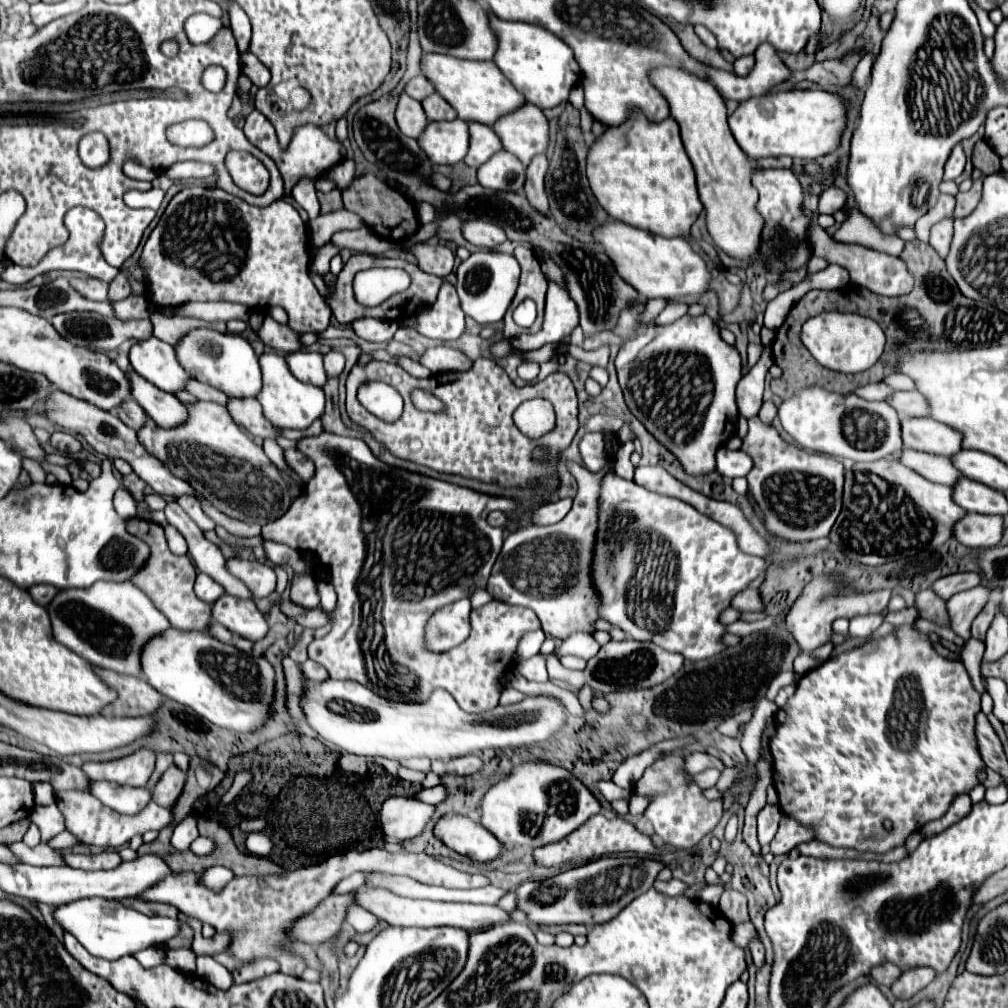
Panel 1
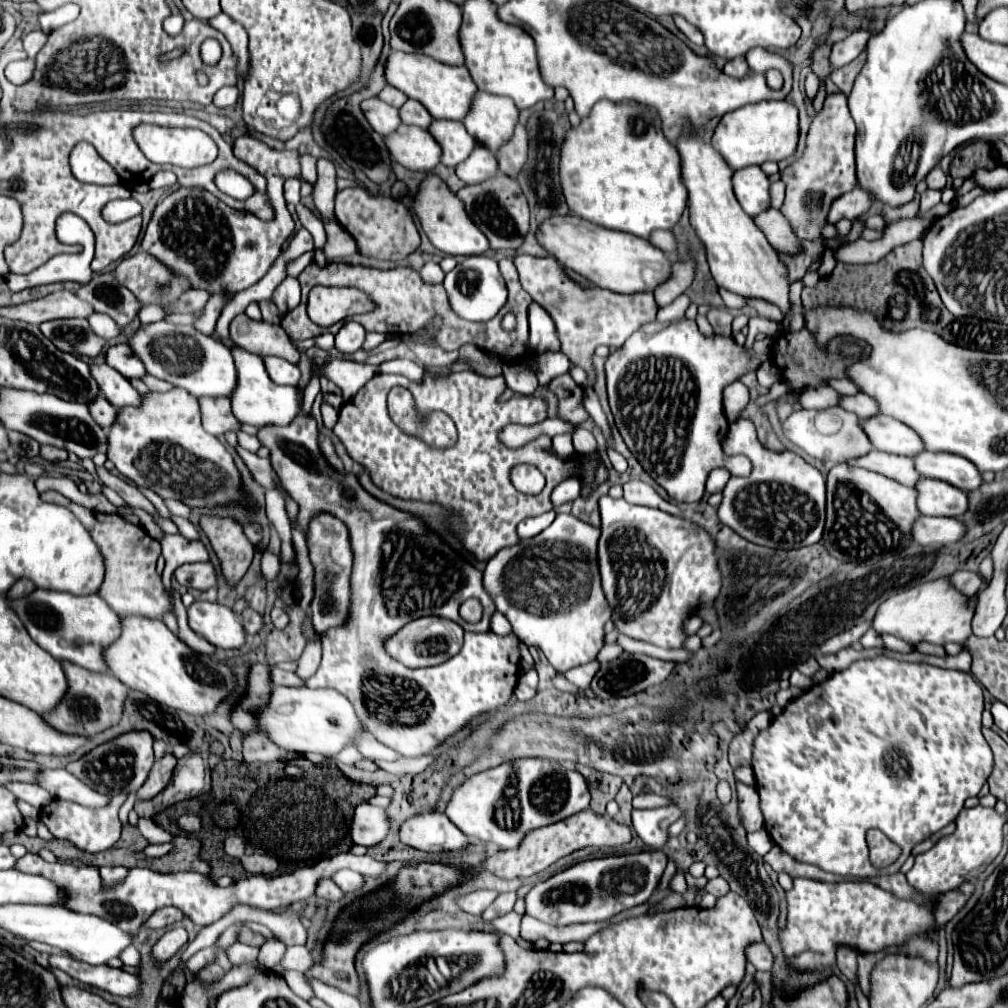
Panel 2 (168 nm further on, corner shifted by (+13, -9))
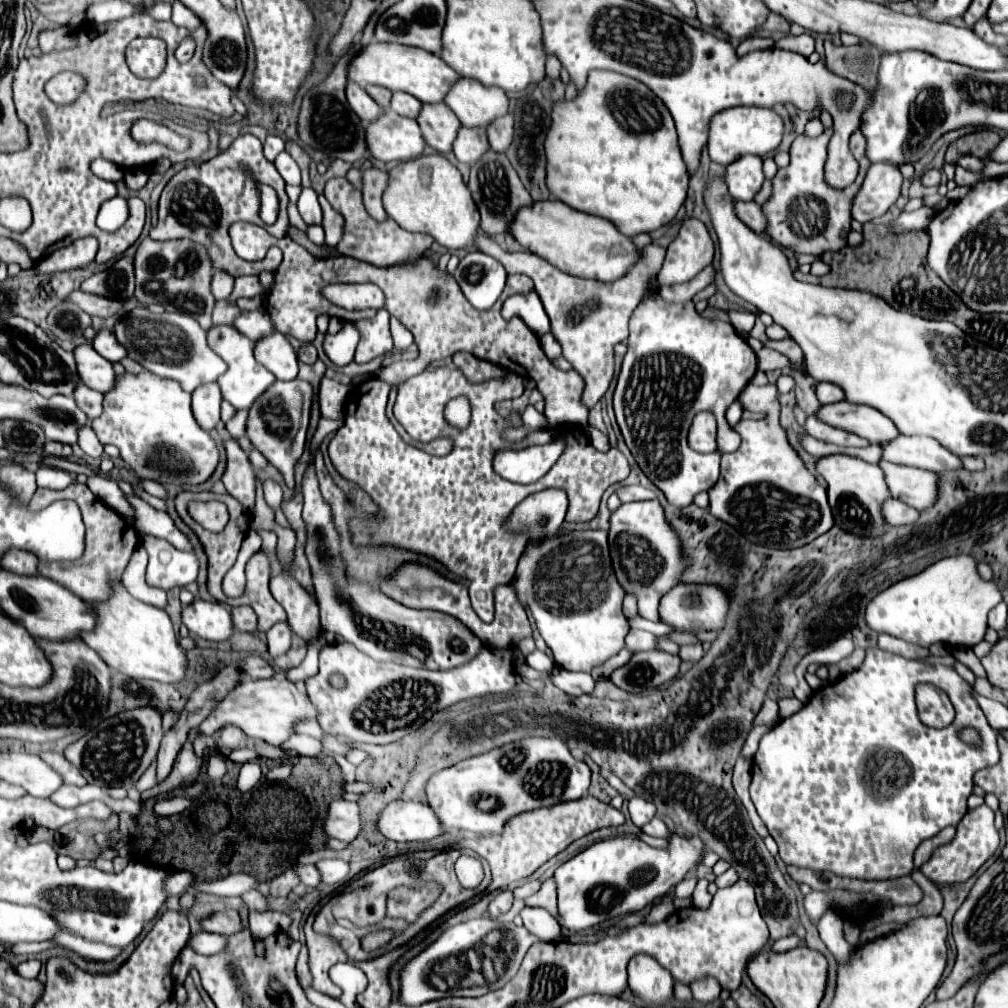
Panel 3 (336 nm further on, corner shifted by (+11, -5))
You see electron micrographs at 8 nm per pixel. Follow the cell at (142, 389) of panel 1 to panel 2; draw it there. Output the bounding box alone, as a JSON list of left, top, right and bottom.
[91,364,141,406]

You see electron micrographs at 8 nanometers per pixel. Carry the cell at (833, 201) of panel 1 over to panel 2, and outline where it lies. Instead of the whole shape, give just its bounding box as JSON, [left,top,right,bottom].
[827,188,871,224]

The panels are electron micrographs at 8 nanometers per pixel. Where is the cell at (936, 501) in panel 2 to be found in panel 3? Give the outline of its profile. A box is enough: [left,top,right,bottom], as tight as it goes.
[877,460,937,510]

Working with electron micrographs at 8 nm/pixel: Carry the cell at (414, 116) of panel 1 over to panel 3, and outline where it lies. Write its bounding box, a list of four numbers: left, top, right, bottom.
[345,84,381,120]

